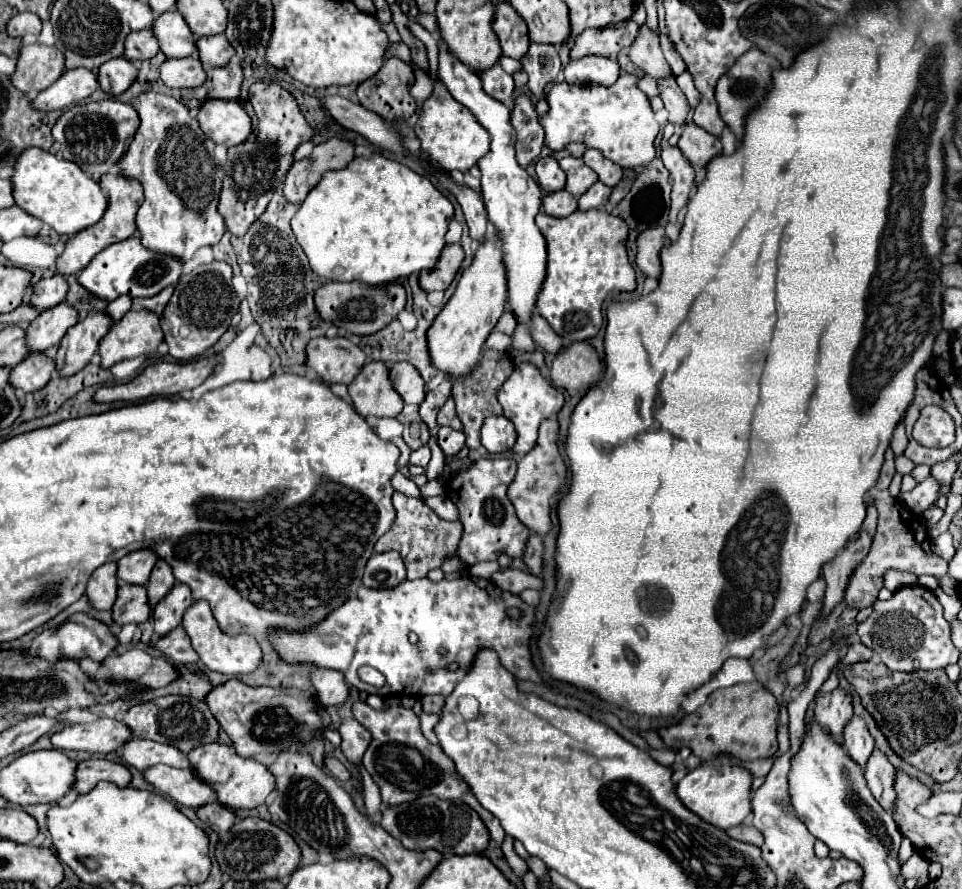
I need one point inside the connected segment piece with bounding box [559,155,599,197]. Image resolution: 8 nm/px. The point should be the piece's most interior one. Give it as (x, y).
(579, 177)

